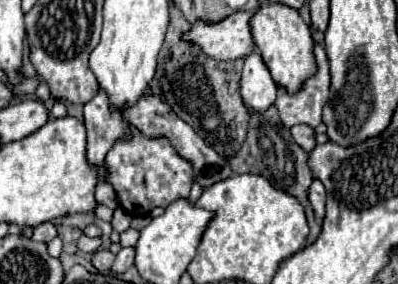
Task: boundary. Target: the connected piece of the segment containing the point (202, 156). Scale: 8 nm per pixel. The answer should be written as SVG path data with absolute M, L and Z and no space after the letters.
M149 93L149 95L143 95L143 97L137 101L137 105L131 107L131 109L127 109L123 115L125 115L125 119L127 119L129 123L133 123L143 135L147 135L147 137L167 137L167 139L173 143L173 147L177 149L177 153L193 163L193 171L195 171L195 173L193 173L193 179L195 179L197 183L201 183L203 187L209 187L209 185L213 185L213 183L217 183L217 181L227 179L227 177L233 175L233 169L231 169L229 161L223 159L219 153L215 153L215 151L193 131L191 125L187 125L183 119L179 119L179 117L171 111L171 107L161 101L159 95L151 95L151 93Z

